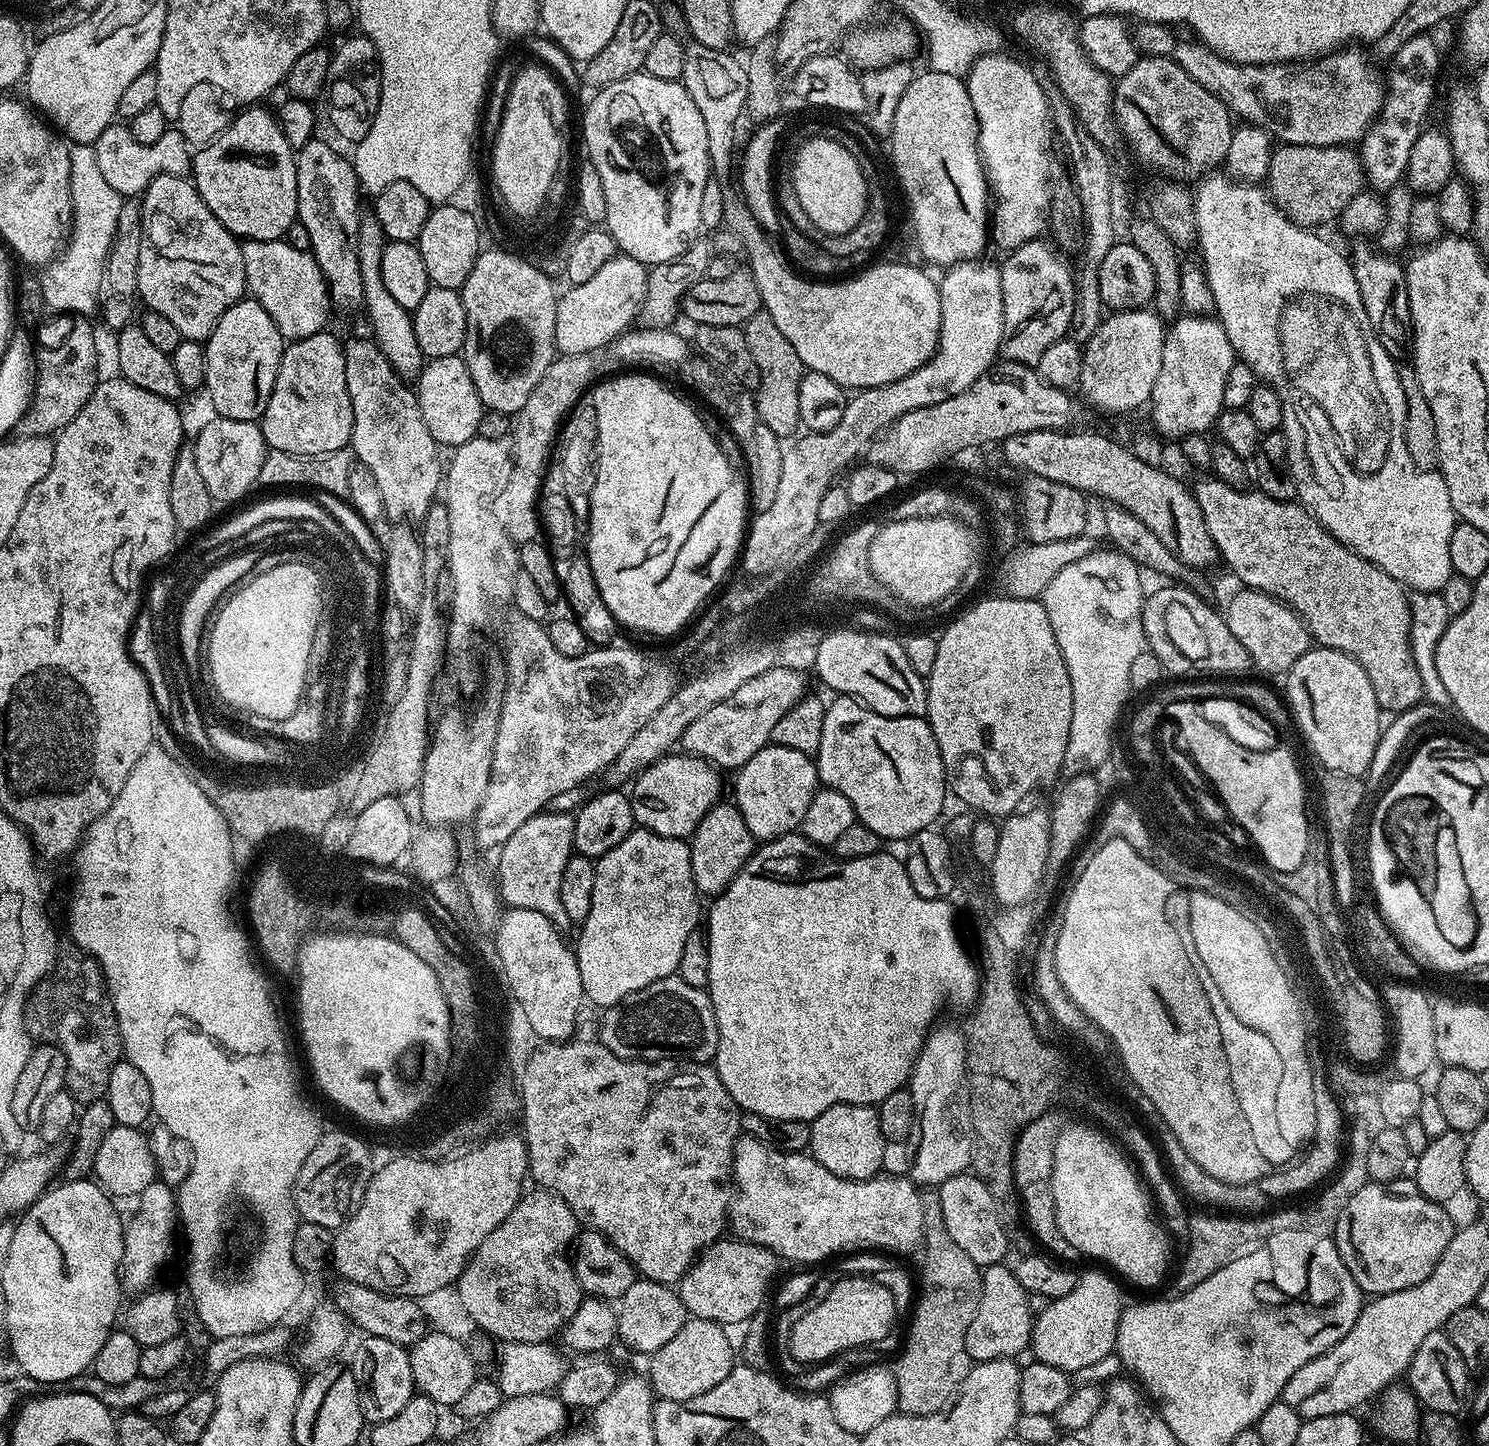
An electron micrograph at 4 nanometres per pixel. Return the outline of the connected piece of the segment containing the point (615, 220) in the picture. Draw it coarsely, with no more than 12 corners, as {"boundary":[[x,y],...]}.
{"boundary":[[643,70],[584,112],[606,231],[646,266],[701,231],[706,125]]}

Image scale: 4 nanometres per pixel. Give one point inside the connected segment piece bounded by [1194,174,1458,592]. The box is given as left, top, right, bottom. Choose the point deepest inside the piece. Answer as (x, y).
(1375, 501)

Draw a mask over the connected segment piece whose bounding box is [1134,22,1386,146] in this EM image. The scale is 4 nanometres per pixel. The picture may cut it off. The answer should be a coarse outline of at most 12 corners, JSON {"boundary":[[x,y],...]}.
{"boundary":[[1135,25],[1146,56],[1170,56],[1277,141],[1352,146],[1386,80],[1344,46],[1311,62],[1236,64]]}

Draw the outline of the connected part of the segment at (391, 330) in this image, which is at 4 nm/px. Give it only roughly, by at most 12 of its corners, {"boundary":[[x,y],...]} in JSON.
{"boundary":[[360,223],[357,248],[372,338],[395,372],[424,357],[411,313],[382,285],[386,237]]}

